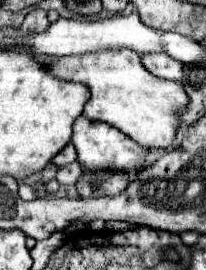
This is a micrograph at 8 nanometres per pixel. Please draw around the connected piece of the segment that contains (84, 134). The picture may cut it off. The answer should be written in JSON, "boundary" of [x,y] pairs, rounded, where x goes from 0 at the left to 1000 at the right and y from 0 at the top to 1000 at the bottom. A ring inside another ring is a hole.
{"boundary":[[[383,430],[364,444],[345,526],[374,548],[374,578],[383,578],[374,593],[422,630],[587,630],[587,637],[636,644],[636,637],[655,637],[665,615],[684,615],[684,578],[694,578],[694,615],[714,615],[733,593],[733,556],[675,541],[626,504],[607,504],[587,481],[568,481],[510,452],[451,452],[413,430]]]}

